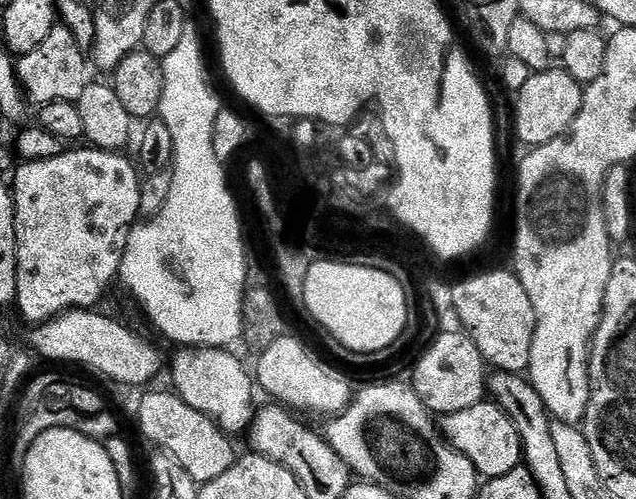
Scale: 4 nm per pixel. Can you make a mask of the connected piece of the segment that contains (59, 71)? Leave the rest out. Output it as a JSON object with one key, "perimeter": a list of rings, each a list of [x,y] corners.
{"perimeter":[[[58,23],[54,25],[49,37],[43,39],[33,51],[20,54],[16,58],[17,80],[26,98],[30,102],[37,101],[38,106],[52,101],[76,102],[87,83],[85,61],[87,65],[86,50],[75,43],[75,35],[71,35],[65,25]]]}

